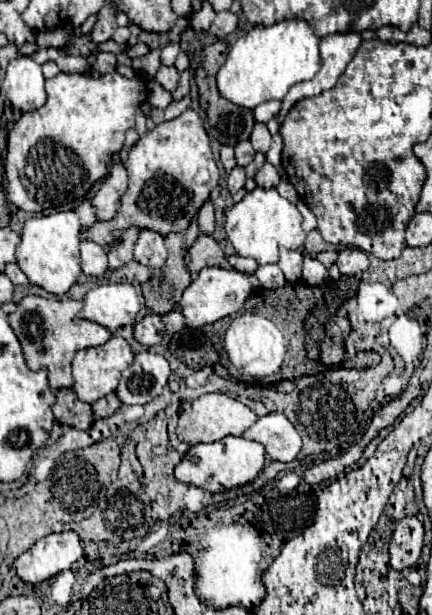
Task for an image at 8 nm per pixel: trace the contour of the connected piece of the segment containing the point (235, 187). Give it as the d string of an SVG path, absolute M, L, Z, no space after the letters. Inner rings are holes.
M234 167L232 169L232 173L228 175L228 191L232 193L232 195L236 195L242 187L244 187L244 181L246 181L246 175L244 175L244 169L242 167Z

